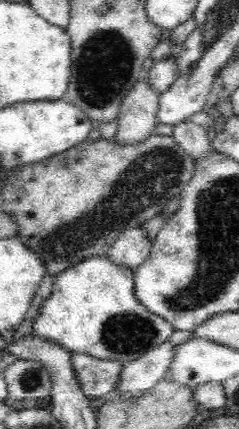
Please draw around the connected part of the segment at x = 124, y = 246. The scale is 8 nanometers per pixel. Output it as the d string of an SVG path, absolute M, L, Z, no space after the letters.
M139 226L120 233L106 254L119 265L135 270L149 256L151 247L152 242Z

